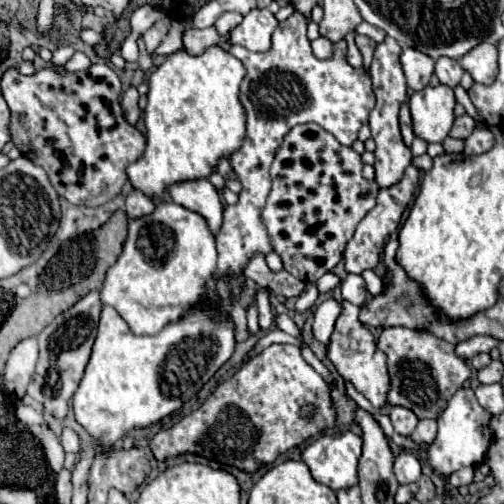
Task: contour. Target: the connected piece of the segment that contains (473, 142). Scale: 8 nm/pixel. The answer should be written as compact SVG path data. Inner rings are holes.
M482 125L482 127L476 127L472 131L472 135L464 141L464 153L466 155L480 155L480 153L486 153L490 147L492 147L494 139L492 139L492 133Z

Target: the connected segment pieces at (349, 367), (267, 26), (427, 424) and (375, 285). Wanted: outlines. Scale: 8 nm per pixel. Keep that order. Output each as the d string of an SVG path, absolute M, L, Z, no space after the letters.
M342 301L342 313L336 321L334 333L330 337L330 343L326 347L326 355L332 361L332 365L336 367L336 371L340 373L340 377L348 383L352 383L356 387L356 391L360 391L376 409L380 409L386 403L386 393L388 393L388 371L386 371L386 355L376 347L376 341L372 337L372 333L360 323L358 319L360 315L360 307Z
M252 9L244 15L244 21L230 31L230 43L242 45L248 51L268 51L276 27L278 21L268 9Z
M420 419L418 427L410 435L416 443L430 443L436 437L436 421L434 419Z
M366 269L366 271L362 271L360 275L364 277L364 281L366 281L366 285L368 285L368 293L370 293L370 295L378 295L378 293L382 291L384 283L382 283L382 279L380 279L374 271Z

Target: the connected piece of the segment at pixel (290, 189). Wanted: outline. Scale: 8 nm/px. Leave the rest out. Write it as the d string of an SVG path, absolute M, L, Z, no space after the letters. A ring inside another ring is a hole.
M306 123L290 129L286 139L276 151L274 163L270 165L272 191L266 199L262 211L262 223L266 225L272 249L282 257L284 269L304 283L316 283L324 273L332 271L344 255L348 241L354 235L354 227L364 219L364 215L374 207L378 185L362 175L362 159L352 147L340 145L334 135L318 127L316 123Z

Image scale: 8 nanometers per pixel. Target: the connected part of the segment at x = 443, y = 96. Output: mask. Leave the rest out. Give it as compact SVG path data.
M446 85L424 87L410 97L414 133L428 143L442 143L454 123L454 91Z

